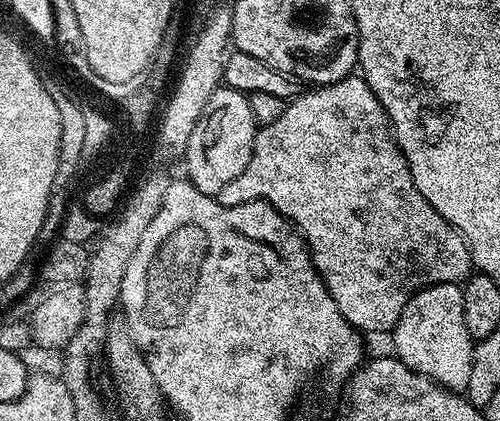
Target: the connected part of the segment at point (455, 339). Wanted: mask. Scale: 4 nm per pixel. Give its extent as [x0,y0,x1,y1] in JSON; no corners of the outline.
[392,284,475,393]

